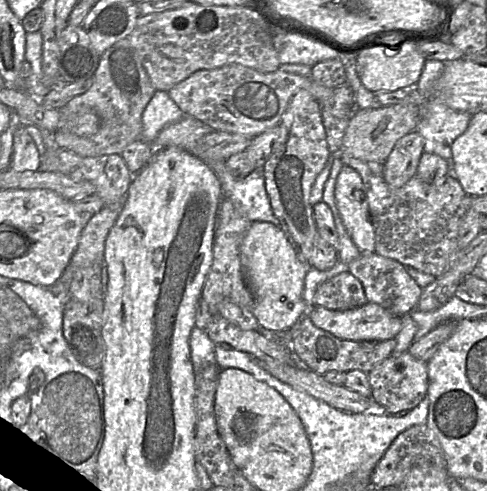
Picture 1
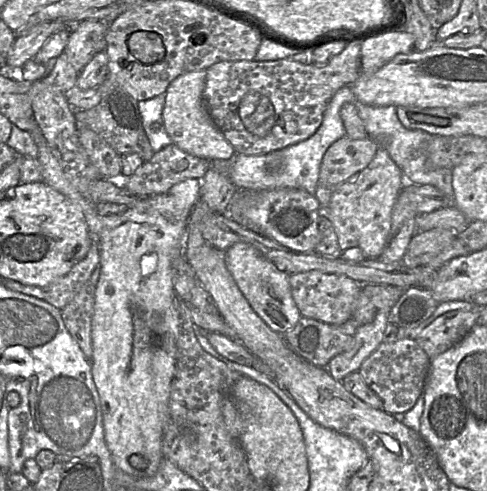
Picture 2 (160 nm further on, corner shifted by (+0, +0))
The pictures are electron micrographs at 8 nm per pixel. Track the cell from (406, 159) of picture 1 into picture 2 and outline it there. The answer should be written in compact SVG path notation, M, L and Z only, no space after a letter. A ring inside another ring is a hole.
M379 147L368 166L353 178L332 188L324 214L332 222L340 249L360 248L367 259L378 258L387 242L391 213L405 184L402 170L387 150Z

